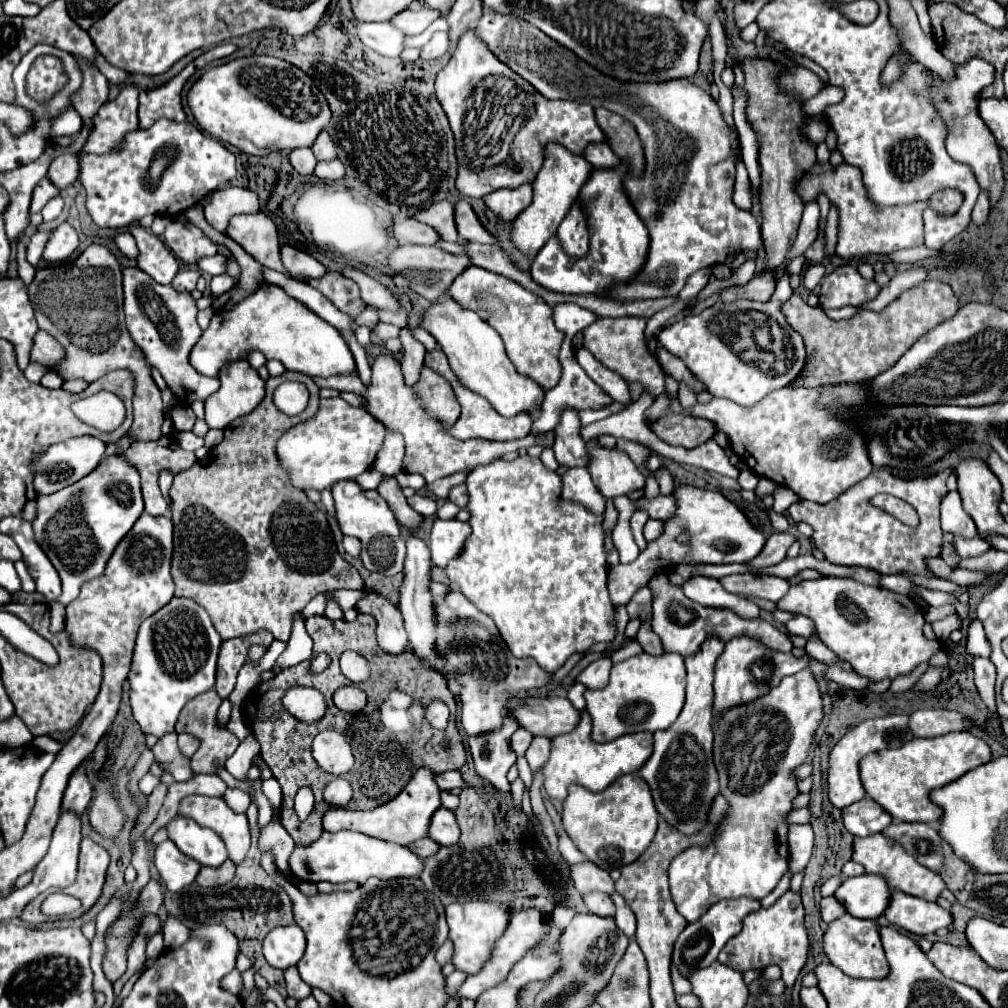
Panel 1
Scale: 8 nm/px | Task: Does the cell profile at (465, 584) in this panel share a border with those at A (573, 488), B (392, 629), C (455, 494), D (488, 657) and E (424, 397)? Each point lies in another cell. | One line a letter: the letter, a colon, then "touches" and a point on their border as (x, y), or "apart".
A: touches (576, 500)
B: apart
C: touches (468, 494)
D: touches (498, 631)
E: touches (484, 464)

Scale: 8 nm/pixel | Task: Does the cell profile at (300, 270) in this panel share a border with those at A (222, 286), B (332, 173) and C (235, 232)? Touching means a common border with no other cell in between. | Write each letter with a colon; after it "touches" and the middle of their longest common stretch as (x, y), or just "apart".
A: apart
B: apart
C: touches (282, 261)

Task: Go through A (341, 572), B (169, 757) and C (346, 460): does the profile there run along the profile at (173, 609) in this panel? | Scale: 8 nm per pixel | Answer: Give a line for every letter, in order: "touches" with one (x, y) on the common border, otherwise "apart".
A: touches (205, 609)
B: touches (167, 734)
C: apart

